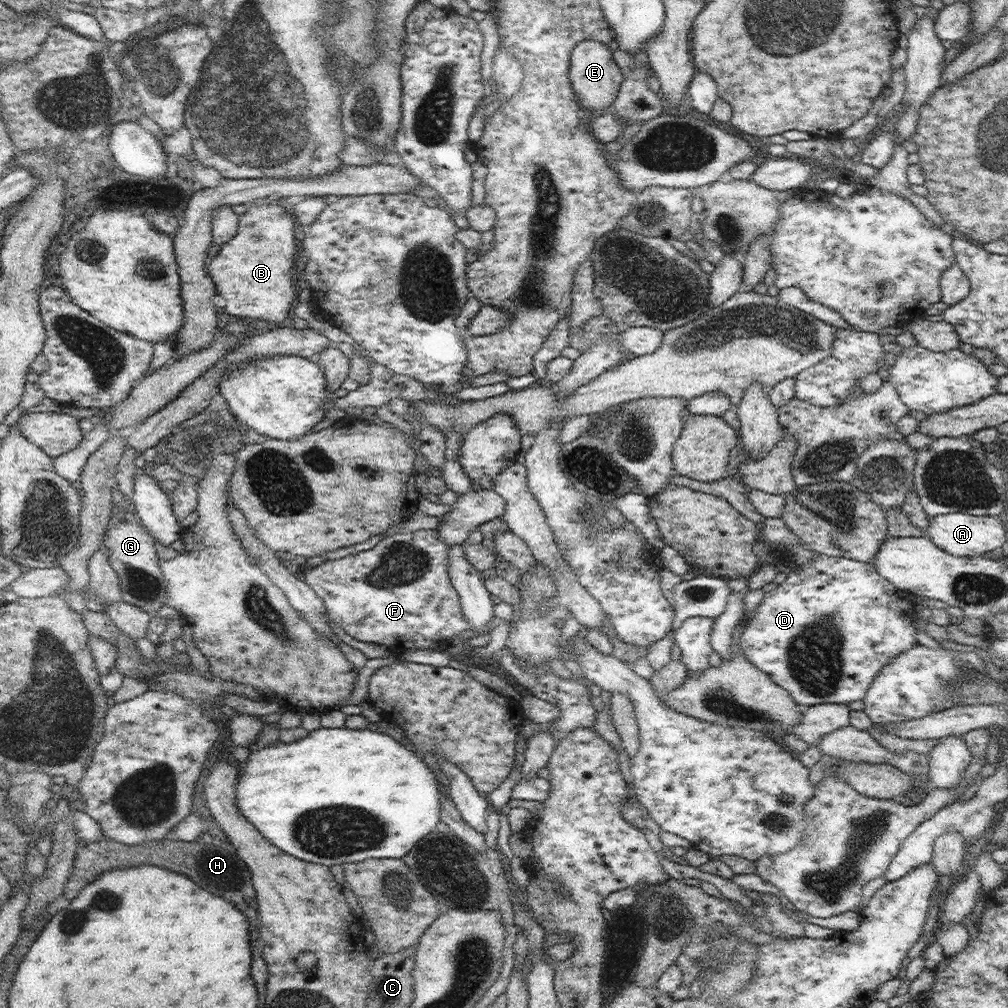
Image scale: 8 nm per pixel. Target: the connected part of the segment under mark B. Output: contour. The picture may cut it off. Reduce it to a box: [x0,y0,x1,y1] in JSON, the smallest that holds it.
[207,203,298,323]

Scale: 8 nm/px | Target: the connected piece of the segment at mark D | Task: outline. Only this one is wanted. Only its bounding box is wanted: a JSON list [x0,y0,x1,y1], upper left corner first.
[740,554,918,707]

